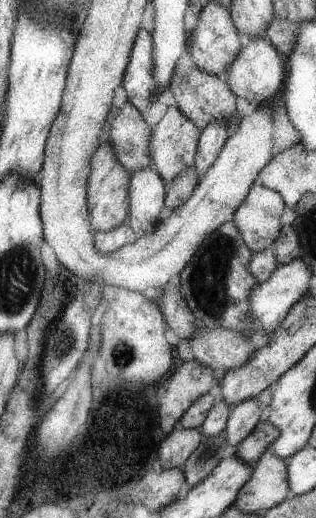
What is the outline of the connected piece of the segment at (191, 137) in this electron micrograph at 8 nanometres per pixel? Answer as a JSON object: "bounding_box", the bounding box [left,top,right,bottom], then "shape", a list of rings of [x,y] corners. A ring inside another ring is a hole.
{"bounding_box":[149,106,202,189],"shape":[[[175,106],[168,107],[166,114],[154,126],[149,144],[151,167],[163,177],[167,189],[172,186],[173,180],[181,172],[184,172],[196,163],[201,132],[202,130]]]}

